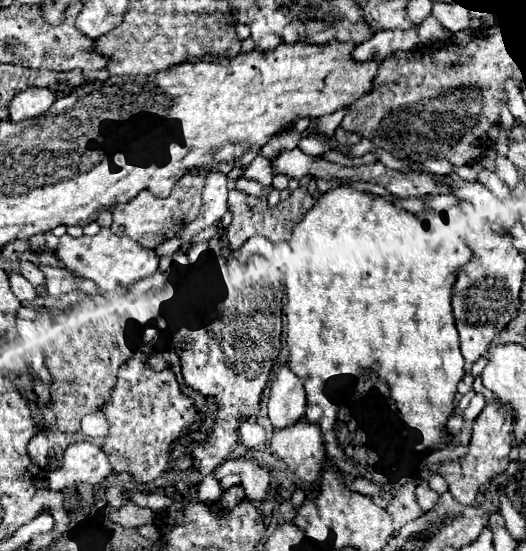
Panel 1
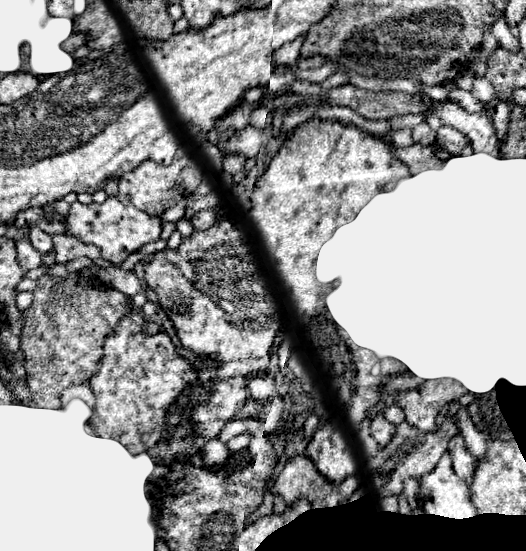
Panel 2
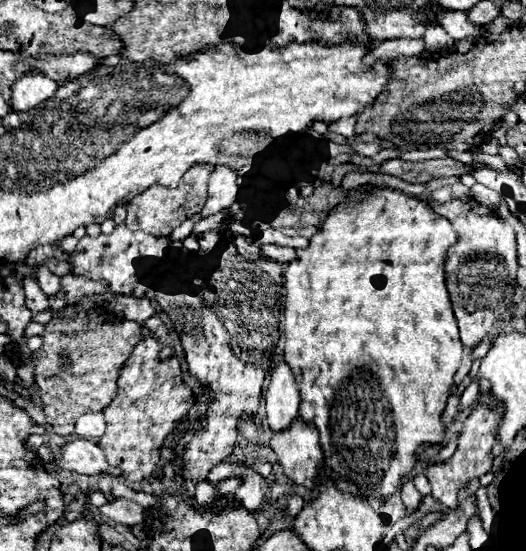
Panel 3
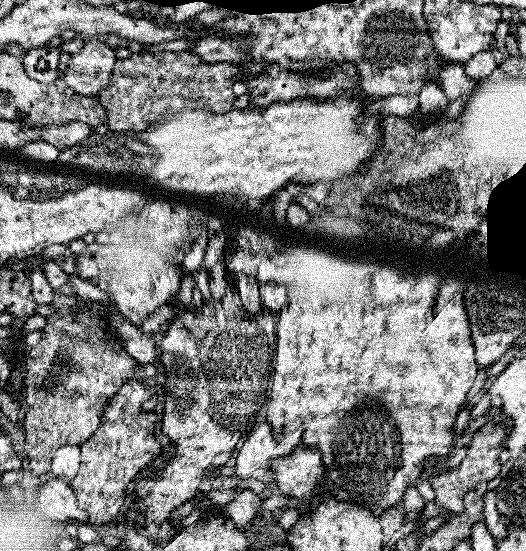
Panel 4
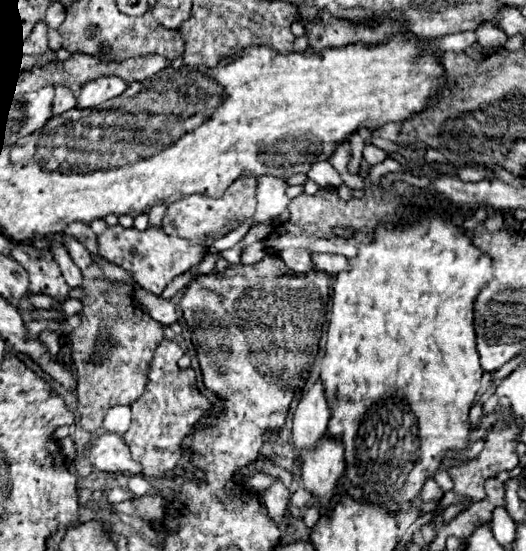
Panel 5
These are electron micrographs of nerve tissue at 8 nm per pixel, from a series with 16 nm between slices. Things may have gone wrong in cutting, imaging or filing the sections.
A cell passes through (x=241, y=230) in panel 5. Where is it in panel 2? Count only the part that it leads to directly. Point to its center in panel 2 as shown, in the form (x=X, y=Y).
(x=176, y=213)

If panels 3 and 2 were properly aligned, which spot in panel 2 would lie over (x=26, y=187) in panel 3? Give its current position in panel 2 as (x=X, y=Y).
(x=12, y=163)

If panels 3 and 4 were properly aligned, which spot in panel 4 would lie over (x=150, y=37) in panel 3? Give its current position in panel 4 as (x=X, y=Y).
(x=124, y=108)

